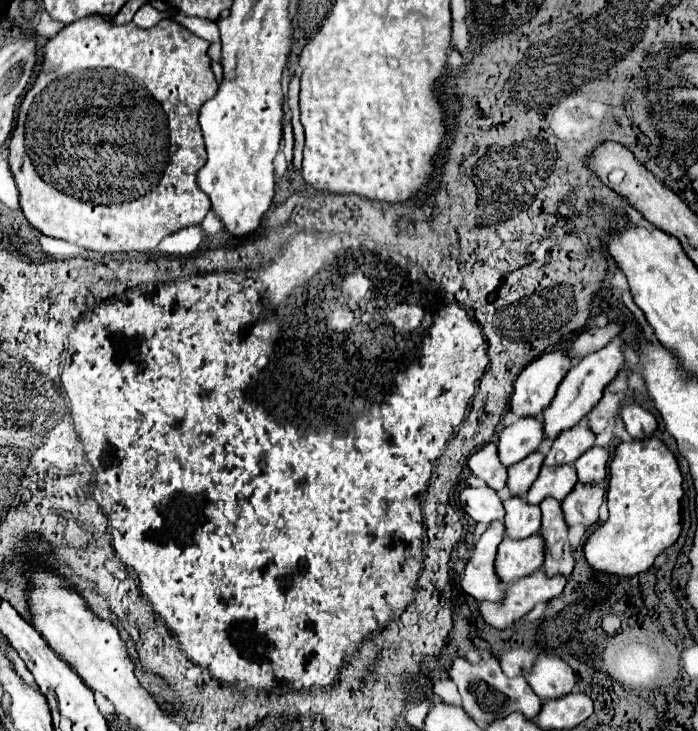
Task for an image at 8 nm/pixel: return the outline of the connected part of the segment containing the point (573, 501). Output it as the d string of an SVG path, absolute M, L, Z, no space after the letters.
M596 484L594 488L574 486L570 496L566 496L566 500L562 502L562 514L568 528L572 528L574 524L582 524L584 528L596 524L602 502L604 502L604 490L600 486Z

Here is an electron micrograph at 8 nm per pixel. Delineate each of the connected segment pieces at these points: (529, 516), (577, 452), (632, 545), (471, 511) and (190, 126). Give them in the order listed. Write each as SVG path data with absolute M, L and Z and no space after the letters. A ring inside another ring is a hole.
M510 496L506 500L504 508L506 508L504 524L506 524L508 538L522 540L522 538L528 538L538 532L538 528L540 528L540 508L538 506L526 504L524 498Z
M582 422L574 428L570 428L570 432L562 432L562 436L558 436L558 440L554 440L550 452L544 458L546 466L562 466L562 464L572 464L576 462L586 450L590 450L594 446L596 436L590 434L588 424Z
M636 402L622 404L620 416L632 438L614 448L610 462L610 490L608 512L610 518L588 538L584 546L586 560L600 572L618 576L632 576L648 570L656 556L672 546L680 536L680 500L682 500L682 474L676 456L654 434L656 418L650 410Z
M486 486L464 488L460 494L460 506L474 522L490 524L494 520L502 520L504 516L502 500L492 488L486 488Z
M92 14L64 26L44 46L44 60L42 60L40 74L36 76L34 84L22 98L22 104L16 116L16 128L10 140L10 168L14 172L14 178L20 190L20 206L26 220L36 230L48 236L54 236L70 244L76 244L80 248L102 252L102 254L152 250L168 234L200 224L212 204L208 194L202 192L200 186L196 184L196 174L206 164L206 150L204 150L202 132L198 128L198 114L200 114L200 108L206 104L206 100L210 100L210 96L214 96L216 90L218 90L218 82L210 70L208 42L198 38L196 34L192 34L188 28L174 22L172 18L164 18L160 24L146 30L138 28L136 24L116 26L112 24L110 18L102 14Z

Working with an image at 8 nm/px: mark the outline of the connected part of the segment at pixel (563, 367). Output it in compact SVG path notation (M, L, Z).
M564 350L544 354L542 358L528 364L516 384L510 398L510 412L516 416L540 416L552 402L558 384L572 368L572 362L566 360Z

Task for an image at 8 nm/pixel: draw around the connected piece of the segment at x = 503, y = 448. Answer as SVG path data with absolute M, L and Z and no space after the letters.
M538 418L516 420L500 432L498 442L500 462L510 468L512 464L524 460L528 454L538 450L538 446L542 444L542 422Z

